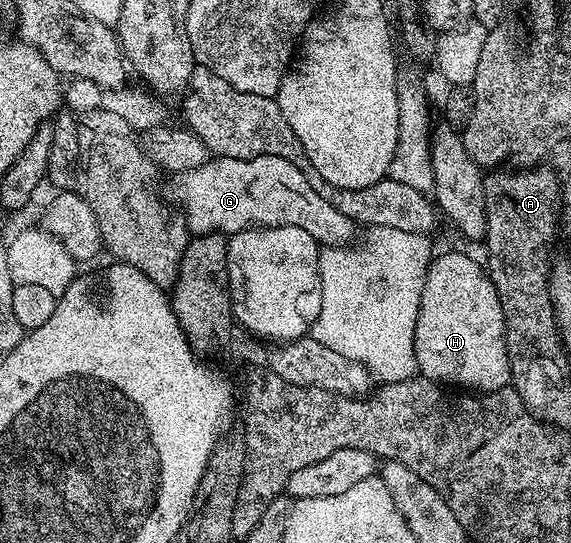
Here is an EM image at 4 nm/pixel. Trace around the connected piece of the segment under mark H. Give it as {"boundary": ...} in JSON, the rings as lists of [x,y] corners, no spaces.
{"boundary":[[[446,251],[435,254],[430,260],[426,269],[426,280],[420,297],[420,309],[416,321],[416,333],[414,334],[414,352],[416,353],[416,365],[418,366],[421,378],[433,379],[439,385],[449,385],[454,389],[465,389],[470,393],[485,393],[487,391],[501,391],[510,383],[510,358],[506,348],[506,322],[504,321],[504,309],[500,305],[500,297],[496,293],[496,285],[490,279],[487,268],[482,267],[470,255],[462,251]]]}

